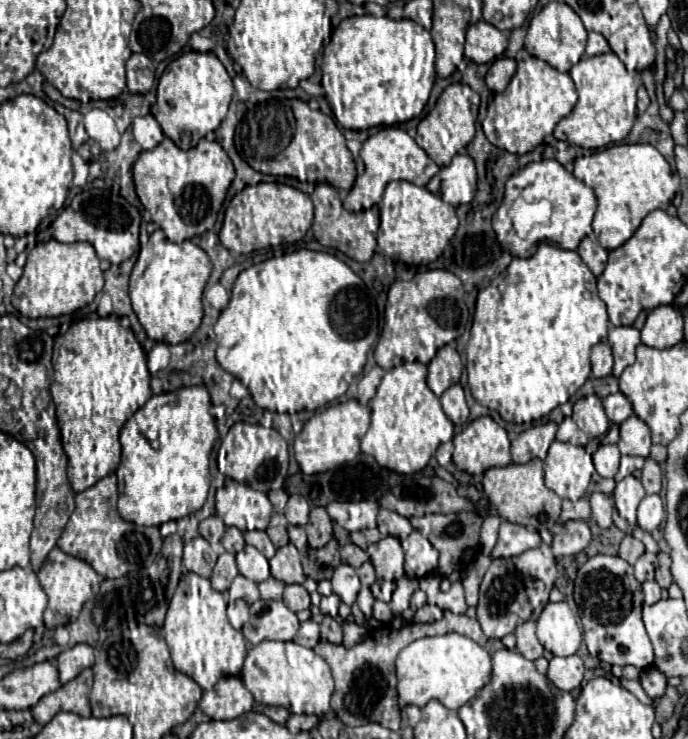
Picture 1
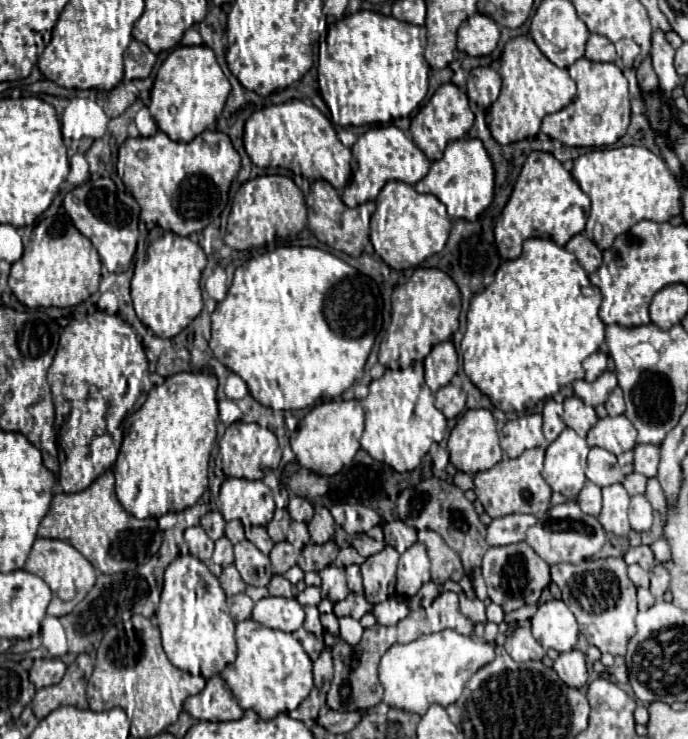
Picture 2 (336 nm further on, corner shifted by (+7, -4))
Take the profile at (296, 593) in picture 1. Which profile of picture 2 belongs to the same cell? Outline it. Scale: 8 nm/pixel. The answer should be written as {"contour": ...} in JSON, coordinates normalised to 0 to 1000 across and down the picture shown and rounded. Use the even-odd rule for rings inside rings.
{"contour":[[[397,779],[388,798],[394,806],[411,806],[411,809],[429,809],[435,804],[432,793],[423,790],[414,779]]]}

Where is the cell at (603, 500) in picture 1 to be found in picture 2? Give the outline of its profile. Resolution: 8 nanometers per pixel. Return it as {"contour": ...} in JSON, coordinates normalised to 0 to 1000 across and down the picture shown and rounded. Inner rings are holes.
{"contour":[[[853,650],[847,663],[839,671],[839,679],[850,696],[868,698],[874,690],[874,660],[868,655],[862,655],[859,650]]]}

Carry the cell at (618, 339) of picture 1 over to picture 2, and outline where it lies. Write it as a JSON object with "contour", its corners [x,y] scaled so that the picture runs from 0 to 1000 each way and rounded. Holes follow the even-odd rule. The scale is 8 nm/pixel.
{"contour":[[[876,503],[865,517],[850,517],[850,514],[836,514],[833,517],[833,528],[836,536],[842,536],[850,547],[856,549],[868,549],[868,547],[879,547],[879,541],[885,539],[885,533],[891,530],[891,525],[897,522],[897,509],[894,503]]]}

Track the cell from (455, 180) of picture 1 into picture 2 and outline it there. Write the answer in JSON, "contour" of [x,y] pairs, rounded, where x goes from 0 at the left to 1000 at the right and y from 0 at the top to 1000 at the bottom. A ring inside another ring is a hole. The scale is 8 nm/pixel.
{"contour":[[[670,187],[650,195],[644,214],[626,222],[624,235],[603,249],[603,257],[612,263],[635,265],[656,295],[693,298],[717,273],[719,265],[719,227],[717,219],[696,187]]]}

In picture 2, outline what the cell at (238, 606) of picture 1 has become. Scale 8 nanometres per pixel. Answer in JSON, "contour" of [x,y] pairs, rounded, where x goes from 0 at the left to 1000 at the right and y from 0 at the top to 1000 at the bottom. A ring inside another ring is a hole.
{"contour":[[[356,801],[330,809],[330,820],[333,820],[336,836],[339,836],[342,842],[350,842],[350,839],[365,836],[365,828],[368,828],[368,812],[365,812]]]}

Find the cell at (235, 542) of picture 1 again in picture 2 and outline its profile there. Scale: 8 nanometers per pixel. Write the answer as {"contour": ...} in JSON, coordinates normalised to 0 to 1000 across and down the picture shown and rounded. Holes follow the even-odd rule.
{"contour":[[[336,704],[336,706],[330,706],[330,712],[327,712],[327,725],[330,725],[339,736],[356,731],[353,709],[347,706],[347,704]]]}

